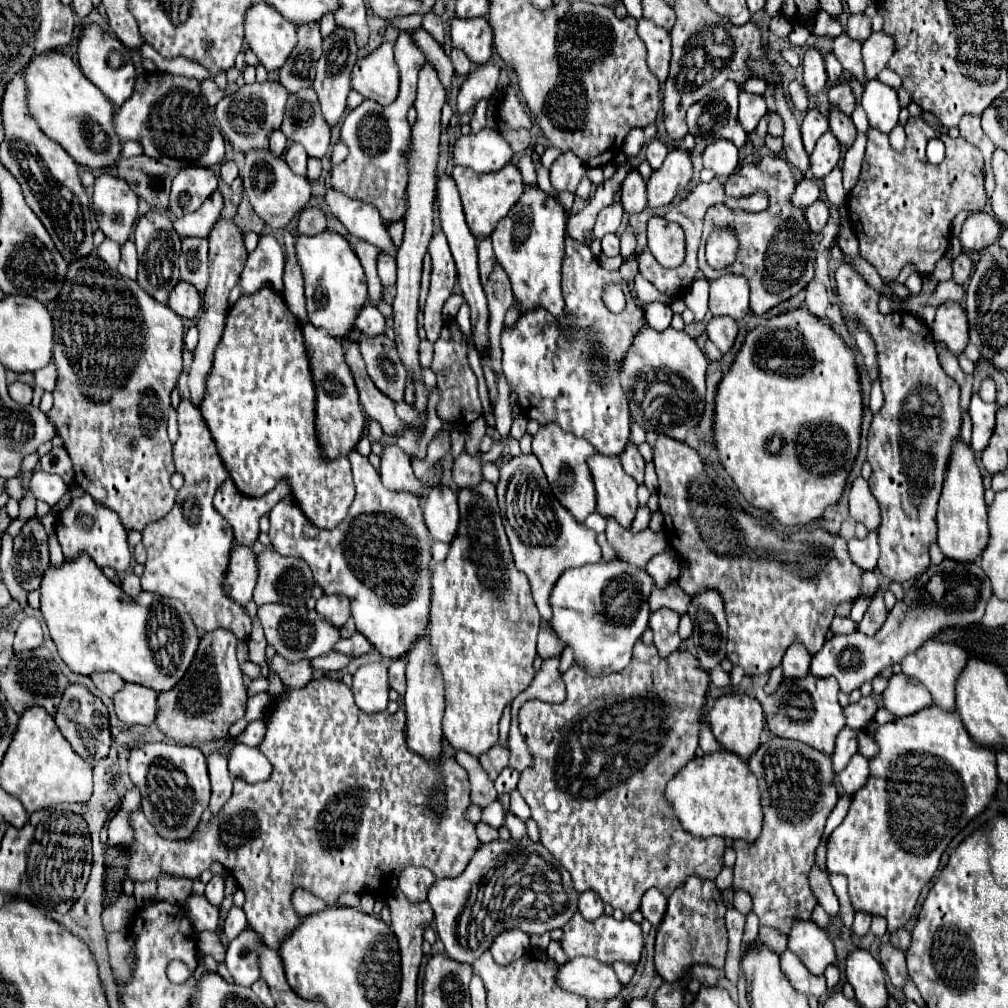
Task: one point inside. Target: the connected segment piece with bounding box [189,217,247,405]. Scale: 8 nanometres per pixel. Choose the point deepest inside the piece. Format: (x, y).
(227, 254)

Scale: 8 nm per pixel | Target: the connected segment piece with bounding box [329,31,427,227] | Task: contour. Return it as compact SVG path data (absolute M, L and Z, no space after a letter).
M411 31L399 33L395 43L395 61L401 73L401 89L395 103L379 105L375 101L363 101L345 117L341 125L341 141L347 143L349 157L343 163L333 165L329 179L331 189L377 207L385 227L399 221L405 213L405 159L401 159L401 151L405 151L405 143L409 143L411 125L407 123L407 111L415 99L417 73L427 63L423 51L413 41Z

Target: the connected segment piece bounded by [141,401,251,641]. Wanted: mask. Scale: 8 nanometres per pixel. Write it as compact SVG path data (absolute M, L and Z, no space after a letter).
M181 401L177 409L177 419L179 419L179 439L175 443L175 467L179 473L183 473L185 483L177 493L175 507L163 519L149 523L143 531L147 561L145 561L145 573L141 575L141 587L145 591L183 601L185 609L193 617L193 623L205 633L213 633L215 629L227 629L239 641L247 641L251 633L251 619L245 613L245 607L235 603L223 589L223 577L233 549L233 529L229 527L229 523L225 523L225 519L221 519L221 515L217 515L217 511L213 511L213 491L217 491L217 487L229 475L225 471L225 465L221 463L221 457L217 455L217 447L213 443L205 419L201 417L201 411L193 407L189 401Z

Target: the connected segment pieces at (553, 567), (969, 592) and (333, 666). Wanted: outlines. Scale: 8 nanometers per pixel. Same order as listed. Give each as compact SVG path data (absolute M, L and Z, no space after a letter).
M521 453L519 457L511 457L509 463L501 465L497 497L503 525L511 543L513 561L517 569L527 575L535 605L543 621L551 621L553 613L549 605L549 595L563 571L601 561L601 549L595 541L597 535L585 525L577 523L573 517L569 517L569 511L565 511L565 507L555 503L541 463L535 459L533 453Z
M943 559L941 565L929 567L929 571L915 579L915 585L907 591L907 597L895 603L881 631L873 639L859 635L859 631L851 635L835 635L833 639L825 641L817 655L811 657L809 673L819 679L835 677L841 691L851 693L853 689L859 689L861 683L871 681L883 669L901 663L905 655L913 653L937 631L955 625L979 623L991 593L991 583L977 563L953 563L951 559Z
M332 650L323 656L312 659L311 666L313 671L317 669L324 672L336 671L345 668L352 659L352 657L345 656Z

